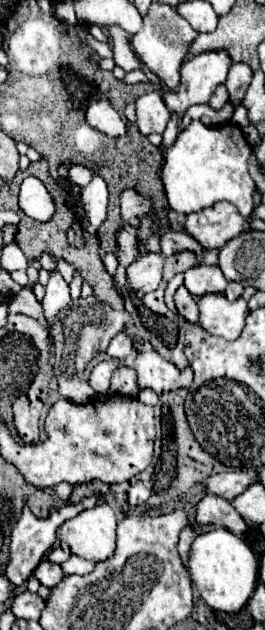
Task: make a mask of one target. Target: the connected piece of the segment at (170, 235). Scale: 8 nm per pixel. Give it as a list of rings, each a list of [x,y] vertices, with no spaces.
[[[166,229],[162,235],[160,235],[160,247],[162,247],[162,253],[166,257],[170,257],[172,253],[176,251],[182,251],[182,249],[190,249],[190,251],[204,251],[202,245],[188,233],[180,233],[180,231],[174,231],[174,229]]]

